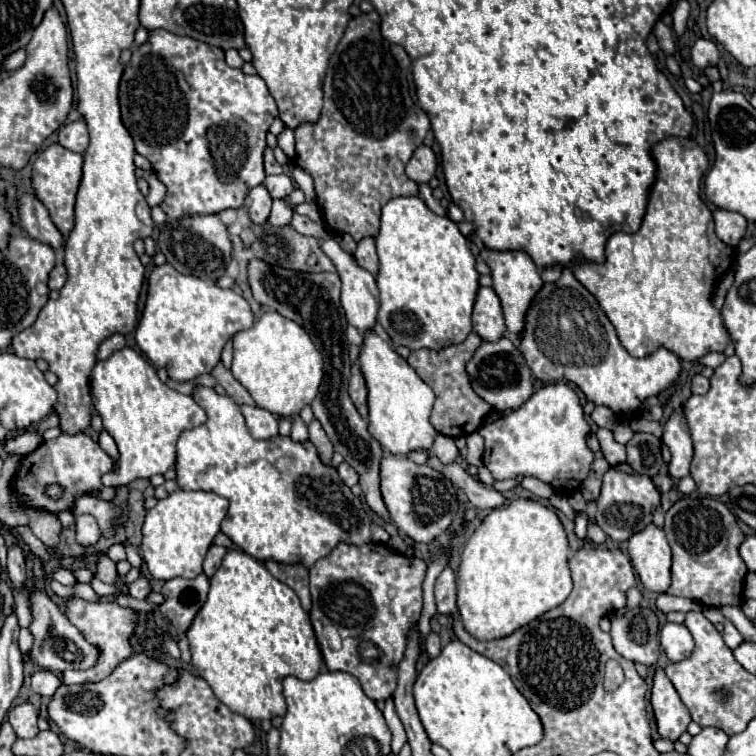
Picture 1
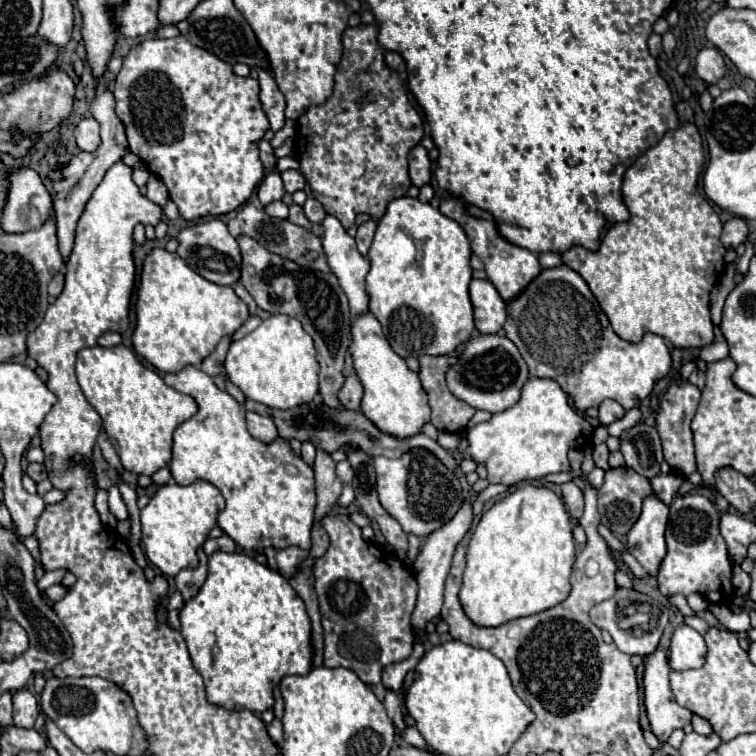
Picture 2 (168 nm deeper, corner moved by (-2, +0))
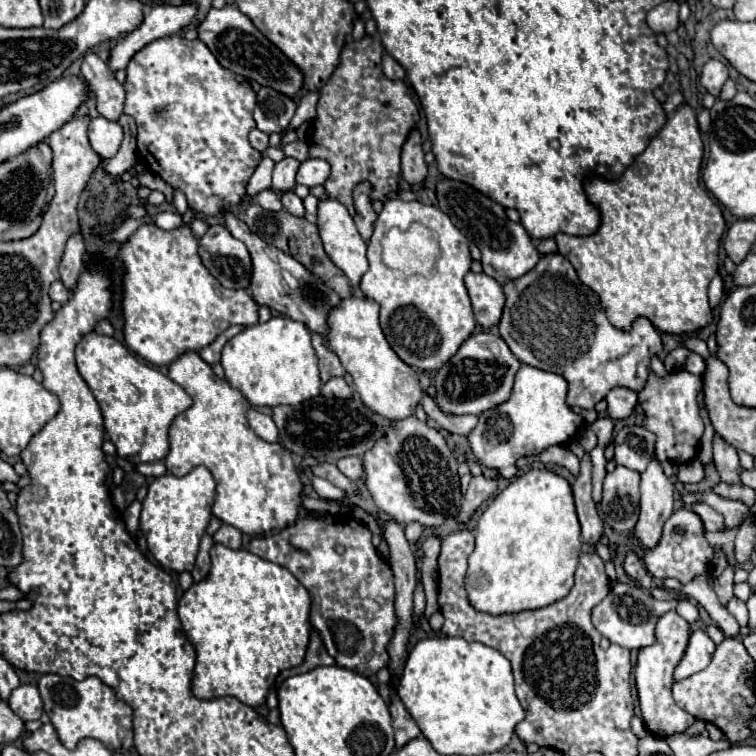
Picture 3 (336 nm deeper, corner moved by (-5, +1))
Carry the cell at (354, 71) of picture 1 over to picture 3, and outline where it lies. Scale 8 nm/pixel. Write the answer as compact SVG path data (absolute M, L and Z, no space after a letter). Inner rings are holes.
M364 36L362 40L350 40L346 42L342 54L340 54L340 66L332 74L332 78L324 84L320 98L318 98L318 110L316 118L312 120L312 130L308 136L308 154L310 158L322 158L330 164L330 176L324 182L324 190L328 198L342 202L348 212L354 216L354 202L352 202L352 190L360 182L368 182L372 186L370 200L386 200L388 194L398 188L398 180L402 176L400 170L400 154L402 146L408 138L408 134L416 128L420 114L418 106L412 100L410 88L404 80L390 80L384 76L382 66L382 44L380 40L372 36Z

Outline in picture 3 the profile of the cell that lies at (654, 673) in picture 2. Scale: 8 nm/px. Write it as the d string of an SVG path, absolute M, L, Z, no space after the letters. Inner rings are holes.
M674 610L664 614L658 624L656 624L656 642L652 646L646 646L638 652L638 662L634 668L634 676L636 676L636 686L638 686L638 698L640 698L640 710L642 710L642 718L646 728L662 738L668 738L672 734L684 732L696 722L696 718L688 712L684 712L682 708L678 708L678 704L672 698L672 672L676 668L676 664L680 662L686 644L688 644L688 636L690 636L690 626L684 618L680 618ZM690 718L690 720L688 720Z

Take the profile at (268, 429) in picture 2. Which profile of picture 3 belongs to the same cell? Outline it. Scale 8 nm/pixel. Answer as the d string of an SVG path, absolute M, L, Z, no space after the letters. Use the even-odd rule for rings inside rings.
M248 410L248 424L262 440L266 440L266 442L276 442L278 440L276 424L268 414L262 414L258 410Z

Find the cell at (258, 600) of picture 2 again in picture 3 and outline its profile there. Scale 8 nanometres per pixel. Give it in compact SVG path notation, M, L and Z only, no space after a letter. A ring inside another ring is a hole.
M214 544L212 550L210 550L210 558L212 558L212 568L210 568L210 574L202 580L202 582L196 582L192 584L184 596L180 598L178 602L178 618L182 622L182 630L184 634L188 636L188 640L192 642L192 646L196 648L196 676L192 680L192 690L194 690L194 696L200 698L200 700L214 700L214 698L224 698L224 696L234 696L238 698L240 702L248 704L248 706L262 706L266 702L266 696L276 680L276 676L282 672L282 670L288 670L288 668L294 668L294 666L300 666L302 660L304 660L304 654L306 654L306 646L308 646L308 638L310 638L310 596L306 592L306 588L282 566L278 564L272 564L248 550L230 550L222 544Z

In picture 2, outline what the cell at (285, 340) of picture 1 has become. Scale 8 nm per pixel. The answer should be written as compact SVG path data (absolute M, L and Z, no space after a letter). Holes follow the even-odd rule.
M271 315L255 331L233 341L227 351L225 371L229 381L237 385L247 399L273 409L309 403L319 391L319 367L313 339L305 333L301 323L289 315Z

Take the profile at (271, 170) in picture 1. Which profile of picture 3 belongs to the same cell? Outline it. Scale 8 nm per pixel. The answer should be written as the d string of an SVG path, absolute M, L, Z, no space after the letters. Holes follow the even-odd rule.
M254 128L252 132L250 132L250 144L252 144L252 148L256 148L258 152L264 152L266 148L268 148L268 134L264 134L264 132L260 132L258 128Z

